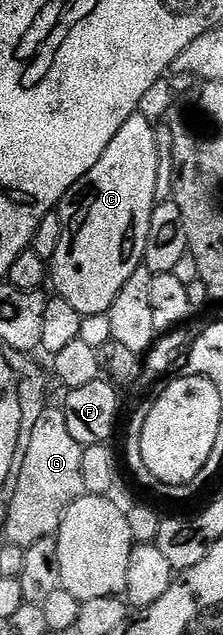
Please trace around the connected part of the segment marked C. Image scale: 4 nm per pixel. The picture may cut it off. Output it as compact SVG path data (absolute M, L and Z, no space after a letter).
M139 112L132 114L130 120L118 128L118 136L110 140L106 152L102 152L102 160L98 160L98 164L94 164L80 182L73 184L59 207L64 231L62 240L58 240L58 252L54 252L50 260L50 282L56 285L55 293L84 316L107 314L118 292L122 292L122 284L126 284L126 280L130 280L143 263L146 236L150 236L150 216L157 204L160 138L156 129L146 116Z

